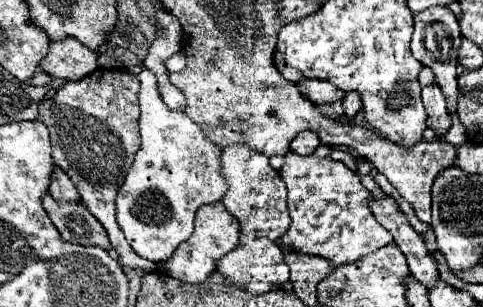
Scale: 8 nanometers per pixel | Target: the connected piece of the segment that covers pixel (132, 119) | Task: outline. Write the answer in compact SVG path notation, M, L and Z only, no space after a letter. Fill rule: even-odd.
M98 68L94 74L78 82L68 82L50 100L40 102L38 120L50 130L52 160L74 182L82 204L102 222L114 250L120 254L120 264L142 270L156 270L154 262L140 258L126 242L116 222L116 194L124 176L140 148L138 132L138 80L134 74L118 68Z

